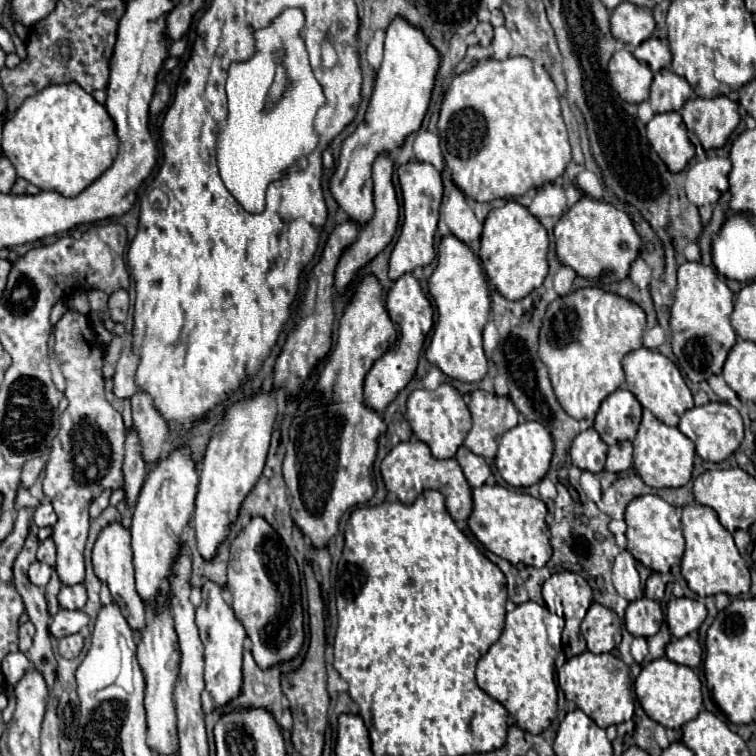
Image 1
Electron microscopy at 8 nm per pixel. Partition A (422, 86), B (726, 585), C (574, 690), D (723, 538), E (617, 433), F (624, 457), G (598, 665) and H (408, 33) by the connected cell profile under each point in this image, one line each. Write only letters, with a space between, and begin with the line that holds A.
A H
B D
C G
E
F

